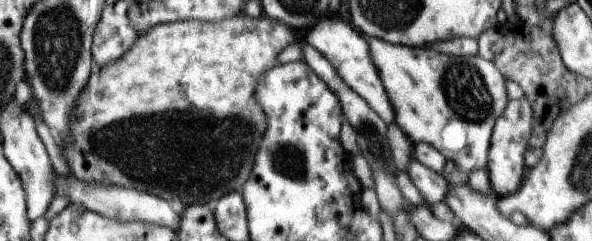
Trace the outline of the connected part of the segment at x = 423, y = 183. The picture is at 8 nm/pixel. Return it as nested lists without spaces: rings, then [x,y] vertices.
[[[411,157],[407,162],[405,172],[427,206],[439,203],[445,197],[449,184],[441,174],[425,167],[415,157]]]

